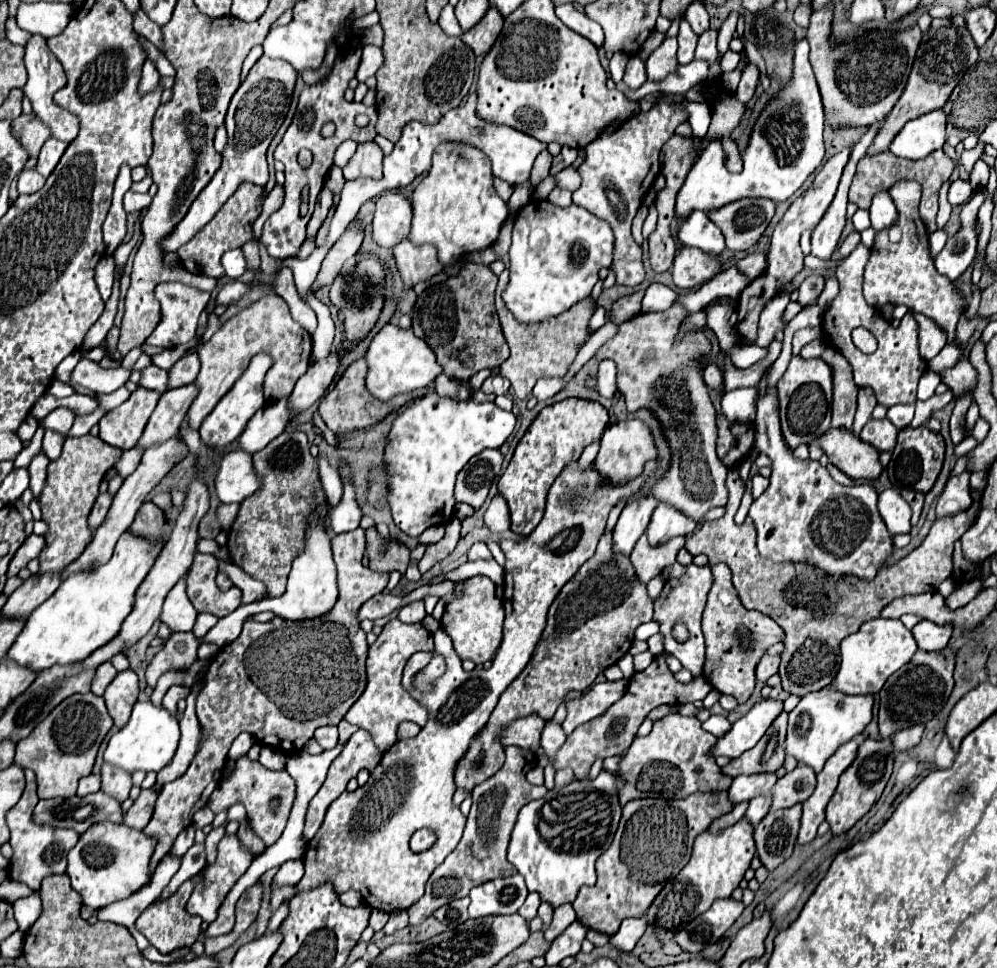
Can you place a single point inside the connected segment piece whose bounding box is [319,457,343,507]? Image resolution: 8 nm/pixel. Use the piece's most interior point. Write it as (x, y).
(332, 484)

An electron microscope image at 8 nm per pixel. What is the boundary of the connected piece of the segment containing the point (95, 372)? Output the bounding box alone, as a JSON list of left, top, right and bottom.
[71,357,131,393]

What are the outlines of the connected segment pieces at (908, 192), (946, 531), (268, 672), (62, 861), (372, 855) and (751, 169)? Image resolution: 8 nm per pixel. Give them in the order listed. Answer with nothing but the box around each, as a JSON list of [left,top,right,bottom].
[[863,181,965,341],[685,465,981,695],[143,527,389,873],[7,769,79,889],[295,459,659,913],[675,41,823,219]]

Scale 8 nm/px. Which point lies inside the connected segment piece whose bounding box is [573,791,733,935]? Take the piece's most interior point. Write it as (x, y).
(651, 846)

